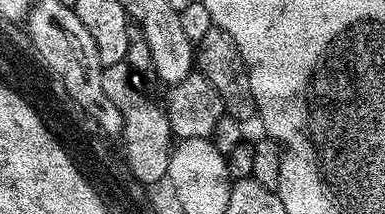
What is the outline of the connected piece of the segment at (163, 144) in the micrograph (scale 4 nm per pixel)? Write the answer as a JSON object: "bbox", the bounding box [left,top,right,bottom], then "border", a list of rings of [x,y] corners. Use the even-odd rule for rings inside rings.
{"bbox":[103,62,175,183],"border":[[[126,62],[106,67],[103,70],[103,93],[107,93],[111,105],[119,109],[121,127],[126,132],[133,171],[141,176],[142,183],[160,183],[168,173],[169,156],[174,148],[175,136],[173,130],[169,128],[164,106],[160,102],[152,103],[133,84],[133,80],[135,75]]]}

